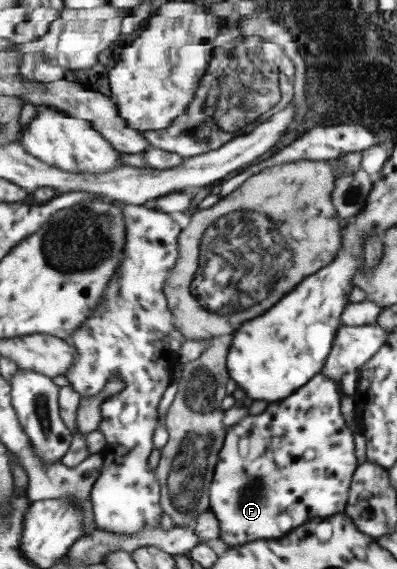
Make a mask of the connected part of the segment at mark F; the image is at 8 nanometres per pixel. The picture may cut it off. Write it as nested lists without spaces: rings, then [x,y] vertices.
[[[318,374],[311,382],[308,382],[302,389],[298,389],[296,393],[291,394],[286,400],[269,403],[264,414],[246,416],[246,418],[240,419],[237,424],[227,429],[225,444],[216,465],[210,489],[210,510],[220,519],[220,527],[222,527],[220,539],[225,544],[230,546],[243,545],[260,539],[284,536],[284,532],[280,530],[280,524],[278,524],[278,518],[282,518],[282,514],[292,514],[292,516],[296,514],[298,524],[294,524],[294,526],[299,527],[302,525],[302,522],[310,522],[318,517],[333,517],[336,514],[344,513],[348,508],[352,480],[359,465],[358,456],[356,456],[356,444],[354,444],[354,433],[348,428],[348,424],[344,421],[344,416],[342,416],[342,394],[340,394],[340,388],[342,388],[341,380]]]

